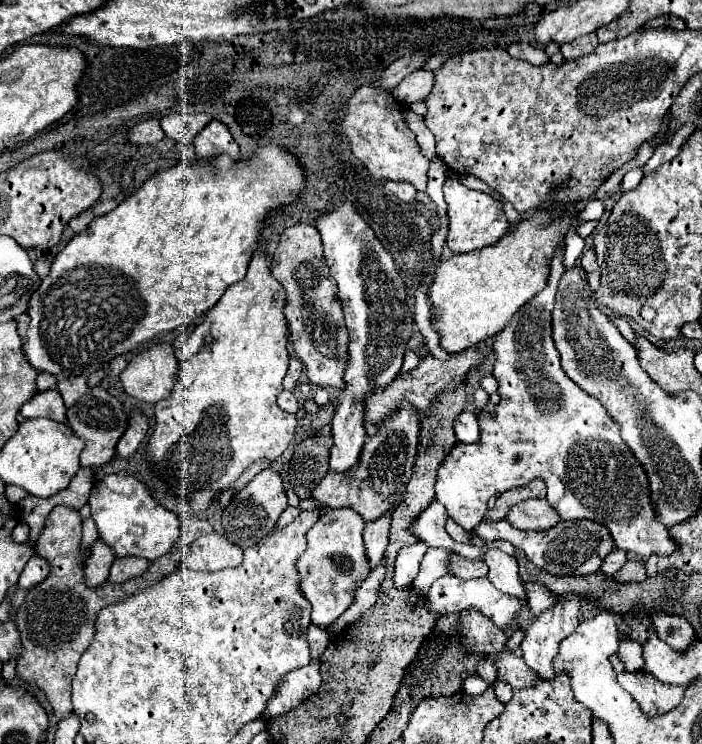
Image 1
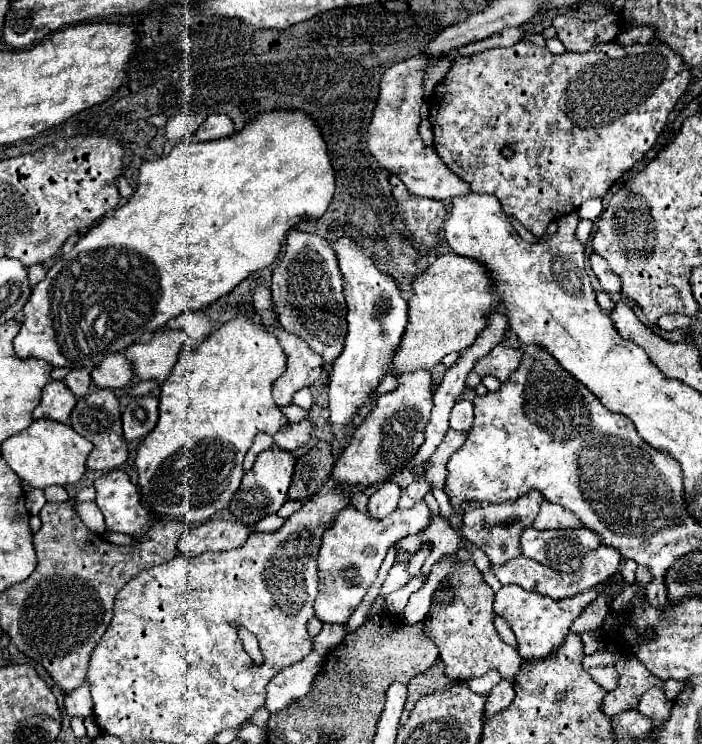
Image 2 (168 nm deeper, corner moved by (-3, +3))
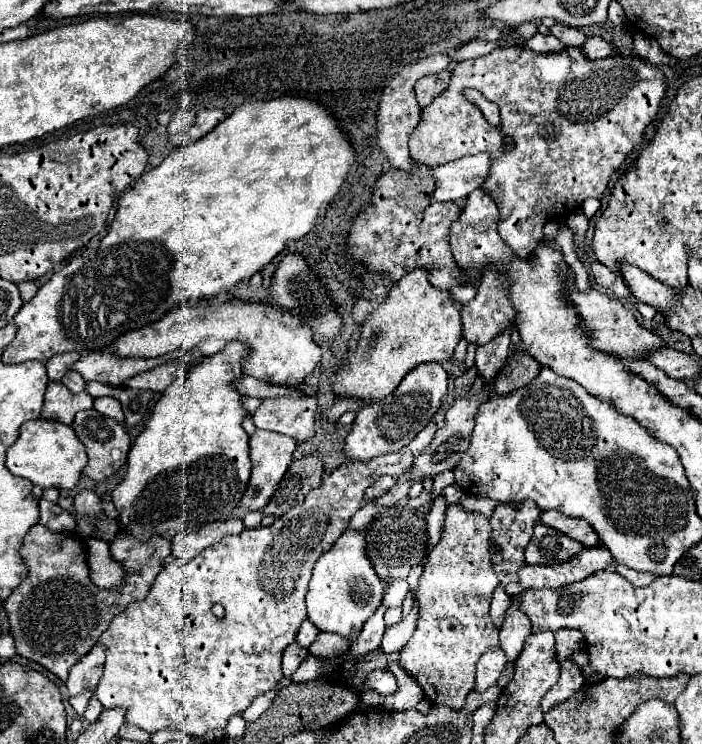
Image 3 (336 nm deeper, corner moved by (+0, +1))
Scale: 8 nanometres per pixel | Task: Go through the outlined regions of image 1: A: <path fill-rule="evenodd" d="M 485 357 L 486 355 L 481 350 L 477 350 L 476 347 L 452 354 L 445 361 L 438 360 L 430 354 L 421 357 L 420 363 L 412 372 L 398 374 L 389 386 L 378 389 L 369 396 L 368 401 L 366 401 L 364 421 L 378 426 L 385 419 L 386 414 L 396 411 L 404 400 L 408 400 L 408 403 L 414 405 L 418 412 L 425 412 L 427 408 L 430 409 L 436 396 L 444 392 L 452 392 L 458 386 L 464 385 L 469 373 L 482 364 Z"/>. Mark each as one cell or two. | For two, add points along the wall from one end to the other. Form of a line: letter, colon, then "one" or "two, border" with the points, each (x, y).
A: one

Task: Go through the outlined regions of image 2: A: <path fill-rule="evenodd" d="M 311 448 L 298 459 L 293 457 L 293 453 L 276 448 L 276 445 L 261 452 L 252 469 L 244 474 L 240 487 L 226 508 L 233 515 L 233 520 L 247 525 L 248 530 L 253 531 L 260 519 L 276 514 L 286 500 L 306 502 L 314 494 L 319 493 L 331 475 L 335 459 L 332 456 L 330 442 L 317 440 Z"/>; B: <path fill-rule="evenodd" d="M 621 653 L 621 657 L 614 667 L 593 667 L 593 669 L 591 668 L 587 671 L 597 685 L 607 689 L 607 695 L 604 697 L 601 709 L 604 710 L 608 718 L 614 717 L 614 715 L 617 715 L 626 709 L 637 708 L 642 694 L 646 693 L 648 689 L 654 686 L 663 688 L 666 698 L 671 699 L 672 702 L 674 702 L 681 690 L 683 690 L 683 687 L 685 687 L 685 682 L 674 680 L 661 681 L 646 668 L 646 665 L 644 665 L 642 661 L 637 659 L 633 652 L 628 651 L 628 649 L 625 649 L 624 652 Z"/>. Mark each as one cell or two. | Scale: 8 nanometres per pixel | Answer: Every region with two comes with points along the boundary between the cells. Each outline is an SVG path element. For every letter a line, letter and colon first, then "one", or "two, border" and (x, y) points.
A: two, border (296, 459), (287, 490), (289, 498)
B: two, border (615, 666), (619, 678), (616, 686), (607, 692)

